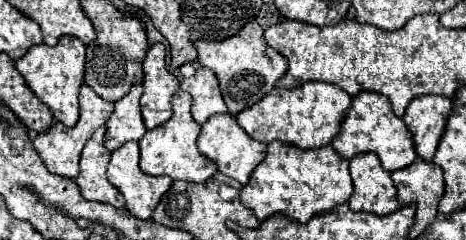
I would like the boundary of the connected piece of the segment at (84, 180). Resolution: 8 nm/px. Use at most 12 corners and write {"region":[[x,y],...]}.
{"region":[[106,126],[86,142],[76,184],[86,200],[124,208],[124,196],[106,180],[110,150]]}

